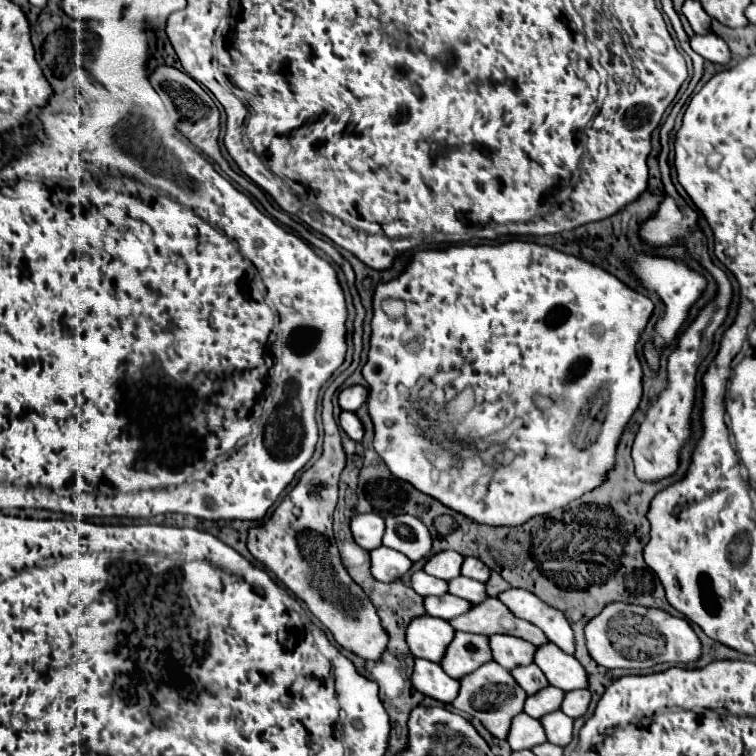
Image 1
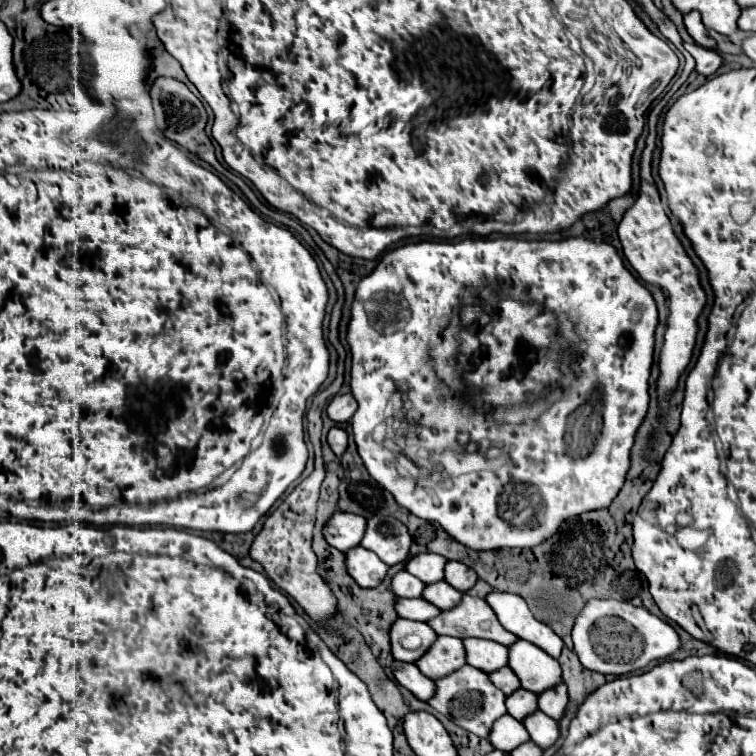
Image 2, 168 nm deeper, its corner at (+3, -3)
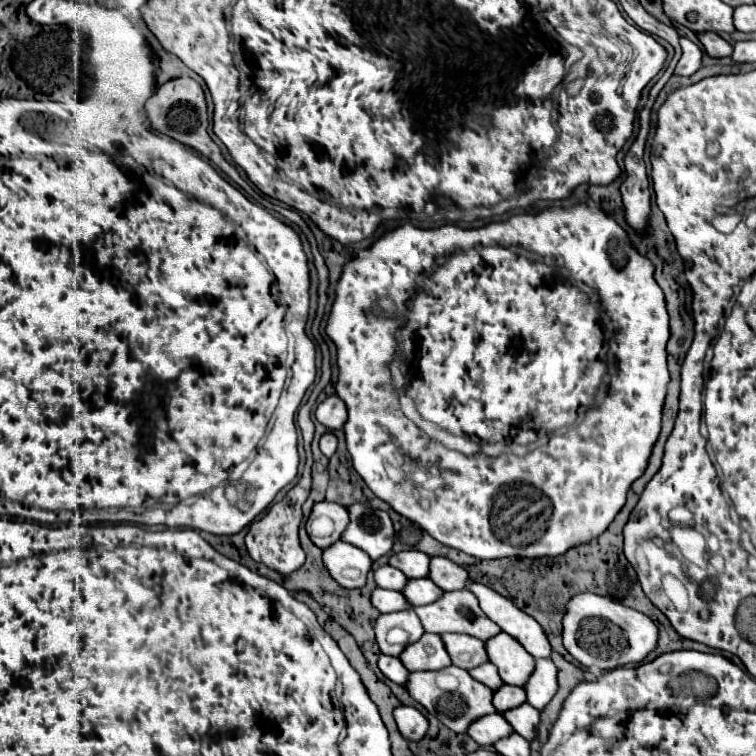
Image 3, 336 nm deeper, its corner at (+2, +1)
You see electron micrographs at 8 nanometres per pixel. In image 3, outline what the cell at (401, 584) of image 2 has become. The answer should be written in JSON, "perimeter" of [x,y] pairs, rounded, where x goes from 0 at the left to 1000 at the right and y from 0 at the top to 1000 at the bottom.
{"perimeter":[[[515,747],[499,750],[499,753],[493,755],[493,766],[496,766],[499,776],[520,779],[520,782],[530,782],[533,774],[538,771],[538,763],[536,763],[528,753],[520,753],[520,750],[515,750]]]}

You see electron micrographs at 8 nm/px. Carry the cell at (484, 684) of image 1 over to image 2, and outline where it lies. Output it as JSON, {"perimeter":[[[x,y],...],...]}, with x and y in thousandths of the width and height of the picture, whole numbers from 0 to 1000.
{"perimeter":[[[622,880],[606,885],[595,896],[579,898],[577,906],[579,906],[579,914],[566,930],[579,943],[595,948],[603,959],[608,959],[611,964],[616,964],[638,978],[646,978],[653,954],[669,943],[669,919],[648,901],[646,890],[638,890],[635,885],[627,885]]]}

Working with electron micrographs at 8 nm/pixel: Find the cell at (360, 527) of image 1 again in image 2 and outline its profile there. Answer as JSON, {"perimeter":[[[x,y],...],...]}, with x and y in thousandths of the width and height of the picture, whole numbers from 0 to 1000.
{"perimeter":[[[444,676],[429,697],[431,716],[450,729],[474,724],[481,705],[484,705],[484,687],[479,681],[452,676]]]}

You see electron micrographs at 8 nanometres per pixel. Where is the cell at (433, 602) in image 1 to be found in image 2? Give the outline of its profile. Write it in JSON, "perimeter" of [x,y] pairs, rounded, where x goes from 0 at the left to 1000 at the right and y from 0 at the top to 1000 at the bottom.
{"perimeter":[[[526,792],[524,795],[524,808],[534,819],[548,819],[548,821],[569,821],[579,816],[582,806],[577,800],[569,800],[561,792]]]}

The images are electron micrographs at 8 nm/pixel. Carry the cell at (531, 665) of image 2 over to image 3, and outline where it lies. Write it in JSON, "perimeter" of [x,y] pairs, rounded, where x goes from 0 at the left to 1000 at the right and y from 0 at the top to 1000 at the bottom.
{"perimeter":[[[660,837],[644,845],[644,872],[660,885],[660,896],[671,906],[692,906],[705,885],[708,872],[676,845],[671,837]]]}

